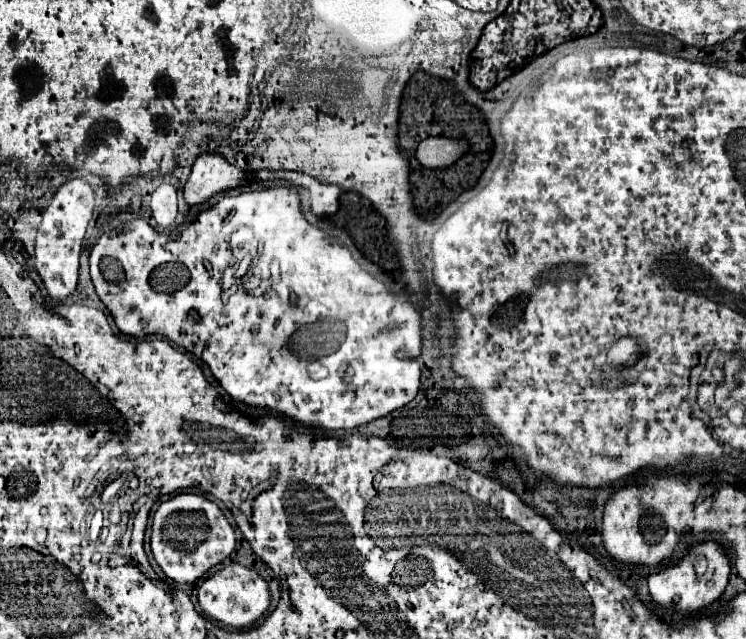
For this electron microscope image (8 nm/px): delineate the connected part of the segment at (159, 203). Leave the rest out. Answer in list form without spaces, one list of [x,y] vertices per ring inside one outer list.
[[[164,183],[152,193],[152,217],[156,219],[160,229],[170,229],[176,219],[176,213],[178,213],[176,187]]]

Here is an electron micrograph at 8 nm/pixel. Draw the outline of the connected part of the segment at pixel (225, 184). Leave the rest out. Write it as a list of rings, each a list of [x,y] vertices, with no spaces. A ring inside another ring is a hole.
[[[202,153],[192,165],[190,179],[184,185],[184,199],[188,205],[206,203],[216,193],[238,187],[246,181],[246,174],[216,153]]]

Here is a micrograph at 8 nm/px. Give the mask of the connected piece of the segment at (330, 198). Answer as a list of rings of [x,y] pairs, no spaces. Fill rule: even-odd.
[[[306,175],[306,189],[310,193],[310,209],[314,215],[330,215],[338,209],[338,187],[322,185],[320,181]]]

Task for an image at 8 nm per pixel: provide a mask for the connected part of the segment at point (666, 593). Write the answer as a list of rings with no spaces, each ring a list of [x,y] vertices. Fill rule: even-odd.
[[[704,541],[696,547],[692,547],[692,551],[680,563],[672,565],[660,573],[650,575],[648,589],[650,589],[650,597],[652,597],[654,605],[658,605],[662,609],[674,609],[684,615],[692,615],[694,611],[700,611],[706,605],[712,605],[724,593],[724,589],[728,585],[728,575],[730,575],[730,561],[728,561],[724,549],[714,541]],[[698,557],[704,557],[708,561],[704,575],[698,575],[694,569],[694,563]]]

